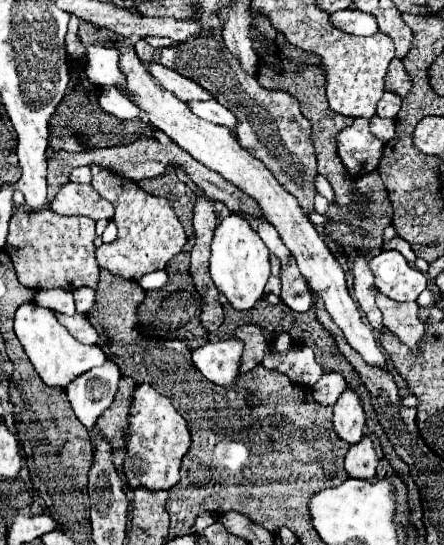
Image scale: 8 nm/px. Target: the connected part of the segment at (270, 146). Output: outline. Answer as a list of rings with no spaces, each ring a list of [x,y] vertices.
[[[196,37],[190,43],[180,43],[168,49],[154,49],[144,39],[136,43],[136,55],[142,63],[160,63],[178,71],[184,77],[194,79],[208,89],[218,103],[226,105],[238,115],[240,125],[234,131],[246,151],[258,157],[274,173],[274,177],[290,191],[306,213],[314,211],[314,191],[318,177],[318,159],[312,145],[312,127],[300,113],[300,103],[286,91],[270,91],[258,85],[254,77],[246,77],[238,59],[226,51],[226,45],[218,37]]]

